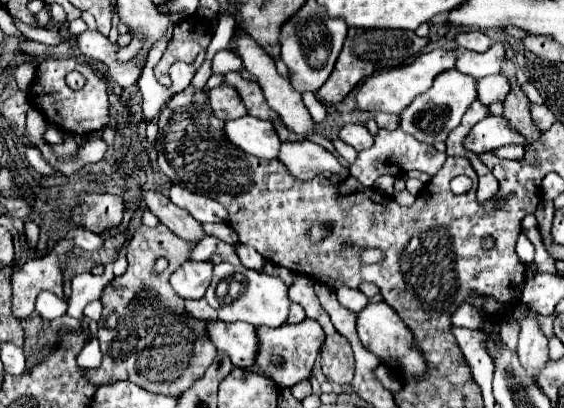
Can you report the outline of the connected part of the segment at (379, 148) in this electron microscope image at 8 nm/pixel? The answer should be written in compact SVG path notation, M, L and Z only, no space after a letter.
M379 129L379 135L375 137L375 145L363 153L359 153L357 161L349 167L351 175L365 187L371 187L375 183L375 179L379 175L397 175L397 173L407 173L411 169L417 169L417 171L423 171L423 173L429 173L429 175L435 175L443 163L445 163L447 155L445 153L439 153L433 145L425 145L425 143L419 143L417 139L413 139L413 135L407 135L403 133L401 129L395 129L395 131L385 131L385 129Z

